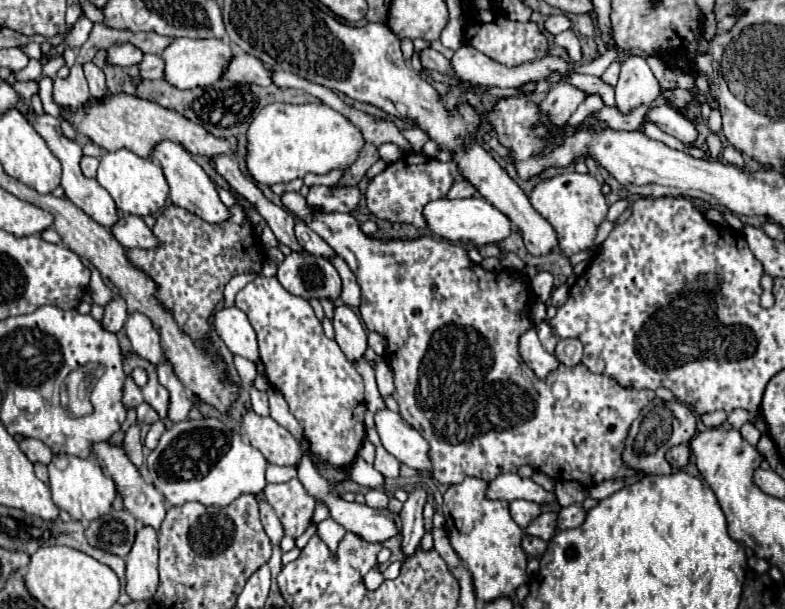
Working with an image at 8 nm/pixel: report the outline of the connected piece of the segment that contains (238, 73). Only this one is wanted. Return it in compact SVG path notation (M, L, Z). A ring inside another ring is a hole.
M246 52L234 54L228 60L228 64L226 64L224 72L222 72L222 80L248 82L248 84L258 84L258 86L272 84L268 68L258 58L246 54Z

